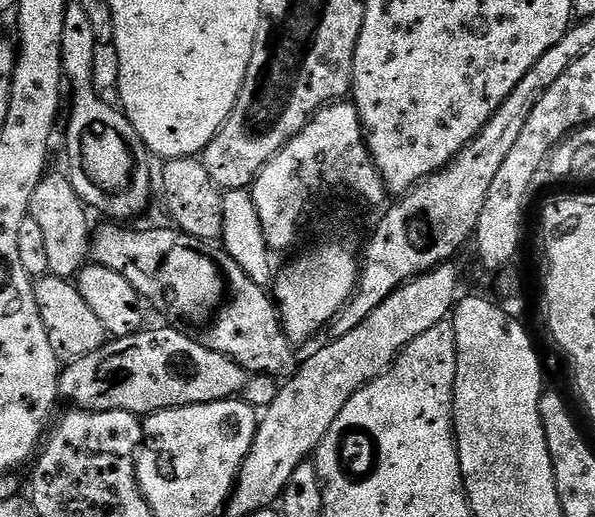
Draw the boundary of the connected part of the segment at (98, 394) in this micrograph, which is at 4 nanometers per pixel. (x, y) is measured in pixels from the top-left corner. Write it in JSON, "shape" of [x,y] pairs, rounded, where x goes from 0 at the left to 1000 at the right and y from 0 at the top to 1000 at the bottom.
{"shape":[[[276,629],[266,638],[239,634],[220,650],[190,654],[160,681],[114,702],[103,718],[101,735],[96,737],[97,764],[108,776],[111,770],[116,781],[131,793],[205,793],[232,805],[249,805],[269,793],[303,785],[376,778],[380,770],[398,770],[410,756],[415,720],[403,704],[334,665],[329,654],[316,644],[289,629]]]}

